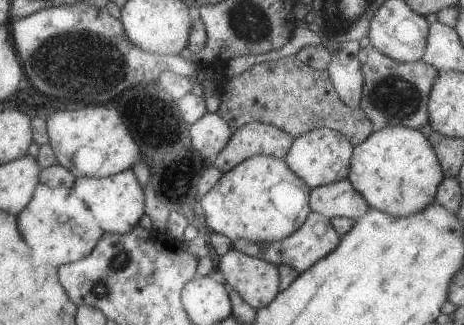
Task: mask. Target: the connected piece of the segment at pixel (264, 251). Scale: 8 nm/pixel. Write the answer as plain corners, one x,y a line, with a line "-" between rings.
311,212
307,220
301,227
286,239
272,243
255,243
248,240
233,240
233,248
239,252
247,253
252,257
263,259
264,261
281,266
293,267
297,272
304,273
310,269
317,261
332,253
339,245
341,236
333,229
331,221
323,215

